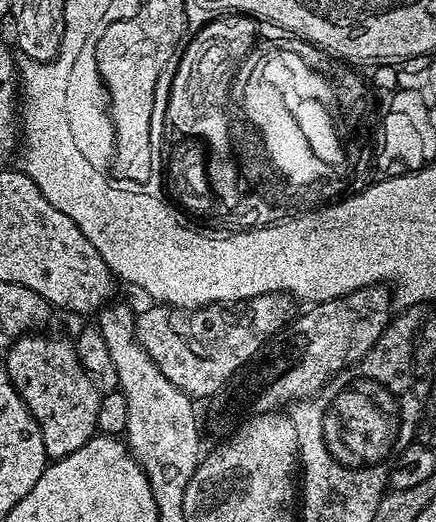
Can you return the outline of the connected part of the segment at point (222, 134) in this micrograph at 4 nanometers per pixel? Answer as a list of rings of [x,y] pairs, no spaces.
[[[253,17],[221,18],[218,22],[204,25],[203,30],[188,41],[186,54],[180,56],[178,70],[172,74],[174,96],[170,96],[170,122],[173,133],[190,134],[193,141],[199,142],[205,149],[212,148],[213,161],[219,162],[223,158],[230,142],[228,101],[232,96],[232,84],[228,76],[232,76],[236,60],[253,51],[257,40],[256,20]]]

